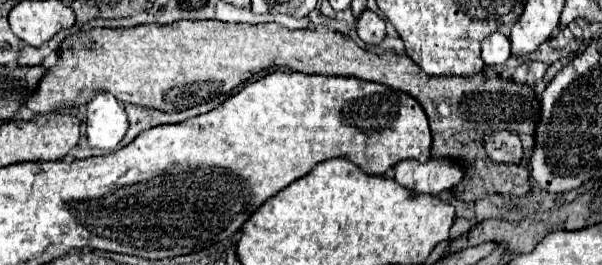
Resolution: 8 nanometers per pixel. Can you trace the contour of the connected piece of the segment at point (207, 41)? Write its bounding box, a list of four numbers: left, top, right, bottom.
[26,20,540,202]

